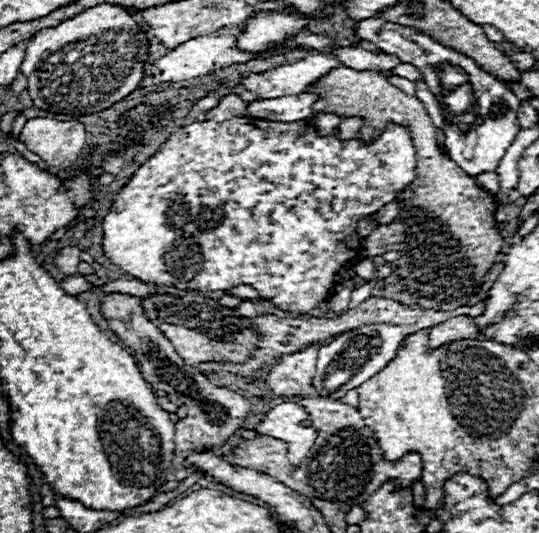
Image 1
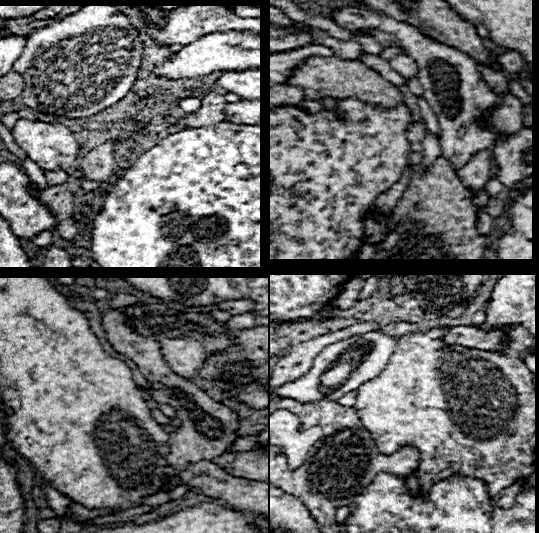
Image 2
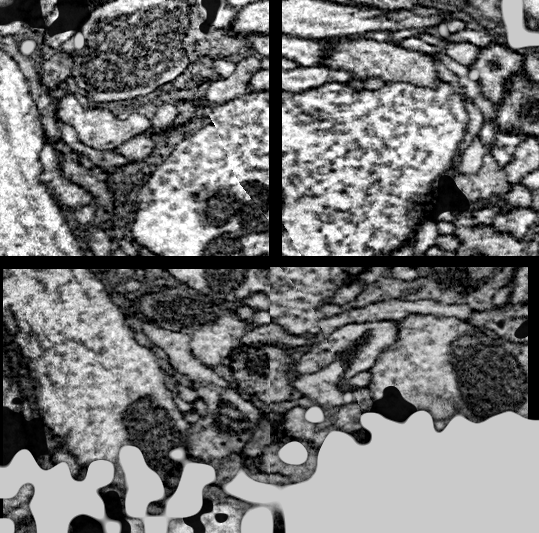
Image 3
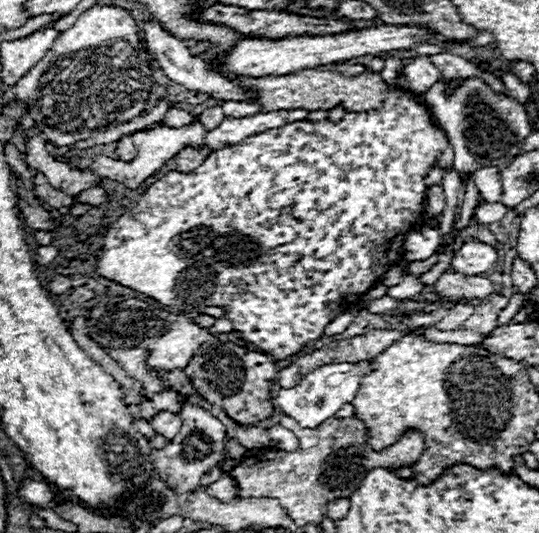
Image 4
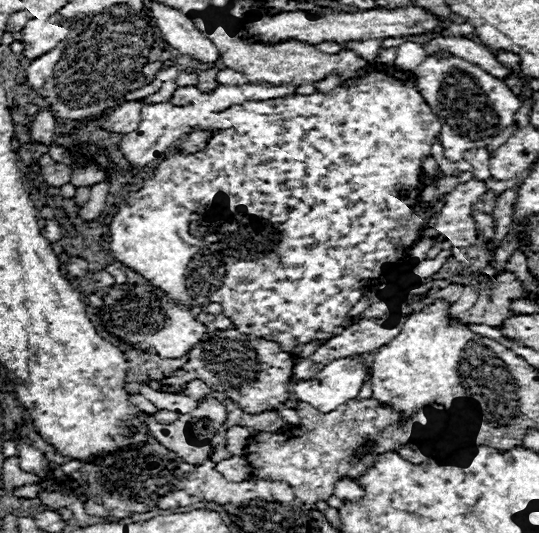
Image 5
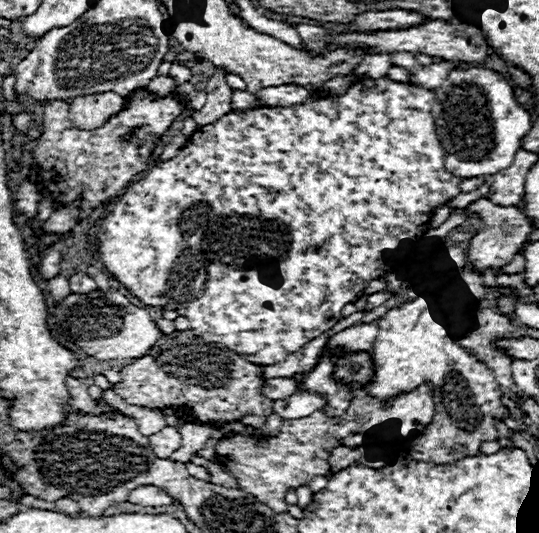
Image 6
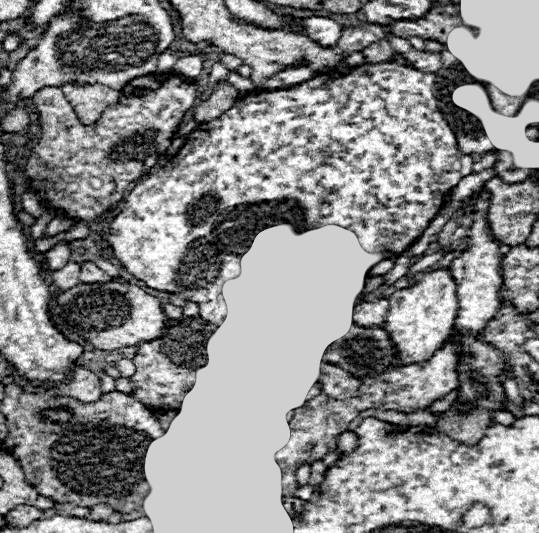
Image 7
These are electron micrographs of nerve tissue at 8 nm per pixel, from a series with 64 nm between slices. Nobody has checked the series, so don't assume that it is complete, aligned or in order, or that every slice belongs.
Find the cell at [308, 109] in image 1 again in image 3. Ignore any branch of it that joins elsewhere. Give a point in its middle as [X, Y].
[301, 79]

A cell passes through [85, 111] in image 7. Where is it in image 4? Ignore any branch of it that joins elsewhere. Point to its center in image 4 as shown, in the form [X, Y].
[126, 150]

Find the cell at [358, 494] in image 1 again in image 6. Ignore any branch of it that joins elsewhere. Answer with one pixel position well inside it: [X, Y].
[266, 467]

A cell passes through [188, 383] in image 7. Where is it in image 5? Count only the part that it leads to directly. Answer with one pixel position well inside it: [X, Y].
[256, 373]

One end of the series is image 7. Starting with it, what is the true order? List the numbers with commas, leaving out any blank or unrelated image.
7, 6, 5, 4, 3, 2, 1

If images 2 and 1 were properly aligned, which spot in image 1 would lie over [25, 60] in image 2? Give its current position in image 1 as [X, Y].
[32, 63]

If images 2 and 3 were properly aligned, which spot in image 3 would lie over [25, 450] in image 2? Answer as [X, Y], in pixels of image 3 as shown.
[55, 436]

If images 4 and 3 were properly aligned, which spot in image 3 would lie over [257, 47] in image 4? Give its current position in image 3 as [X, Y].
[311, 4]

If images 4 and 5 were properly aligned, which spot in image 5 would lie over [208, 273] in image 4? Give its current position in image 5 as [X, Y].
[214, 263]

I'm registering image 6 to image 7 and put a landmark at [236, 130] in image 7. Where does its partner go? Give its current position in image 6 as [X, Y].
[230, 136]

